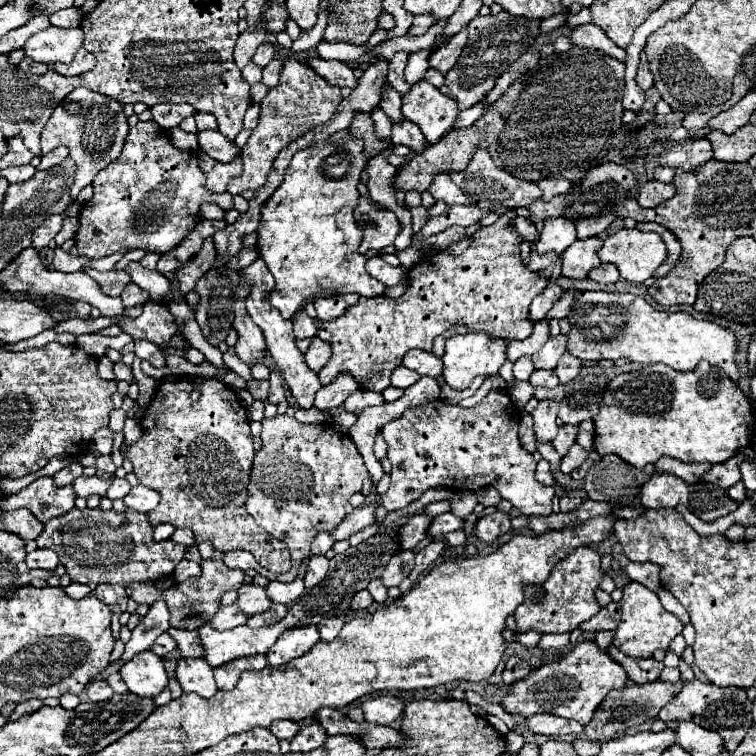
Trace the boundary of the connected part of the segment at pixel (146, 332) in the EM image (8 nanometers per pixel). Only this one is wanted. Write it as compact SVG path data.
M148 301L142 305L142 313L136 319L122 319L120 327L124 333L130 333L134 339L146 339L160 349L166 349L168 339L176 335L174 317L162 301Z

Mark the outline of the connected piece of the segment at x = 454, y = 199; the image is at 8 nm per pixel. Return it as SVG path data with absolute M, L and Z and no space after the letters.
M438 173L434 177L432 187L428 187L428 193L436 201L444 201L448 207L454 207L454 205L470 205L470 199L450 181L450 177L446 173Z

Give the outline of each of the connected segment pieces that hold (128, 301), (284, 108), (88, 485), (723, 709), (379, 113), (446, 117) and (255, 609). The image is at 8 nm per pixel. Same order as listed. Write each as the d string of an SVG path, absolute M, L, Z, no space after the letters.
M130 283L130 285L124 289L124 295L122 295L124 307L136 307L136 305L148 301L148 299L150 299L150 295L148 295L144 289L140 289L136 283Z
M288 59L280 71L280 83L266 93L266 97L260 103L260 119L258 125L252 129L252 135L242 149L242 161L244 171L240 177L228 183L228 193L244 193L248 189L260 189L266 183L268 171L276 159L276 155L288 147L292 141L302 137L304 133L312 131L318 125L324 125L332 119L332 115L338 111L338 105L342 101L340 87L332 87L328 81L324 81L320 75L316 75L306 63L300 63L296 59Z
M96 475L94 477L78 477L74 483L72 483L72 487L74 487L74 493L76 493L76 497L88 497L88 495L100 495L100 497L104 497L104 491L108 489L108 483L110 481L104 481L104 479L98 479Z
M694 679L692 683L684 683L682 691L672 699L672 703L664 705L660 709L662 721L676 721L676 719L694 719L698 715L700 727L704 729L716 729L724 737L724 745L728 751L734 751L740 741L744 739L746 731L752 725L752 701L746 697L746 689L742 687L718 687L712 683L700 683Z
M376 107L376 109L372 109L372 111L370 111L370 117L374 119L374 127L376 127L378 135L386 135L386 139L390 139L390 137L392 137L392 135L390 135L392 121L388 119L388 115L386 115L380 107Z
M418 81L402 97L402 115L422 129L428 143L438 143L454 127L460 109L454 99L442 95L430 83Z
M242 583L238 587L236 605L246 615L254 615L254 613L264 613L266 609L270 609L270 599L262 587L256 587L254 583Z

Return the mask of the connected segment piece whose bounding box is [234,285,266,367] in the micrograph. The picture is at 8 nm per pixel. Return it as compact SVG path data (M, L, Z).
M238 285L236 299L234 299L234 313L236 313L234 329L238 333L238 341L234 349L236 349L238 359L246 363L248 367L252 367L266 359L266 341L260 327L252 323L252 319L244 311L244 295L248 295L248 287Z

